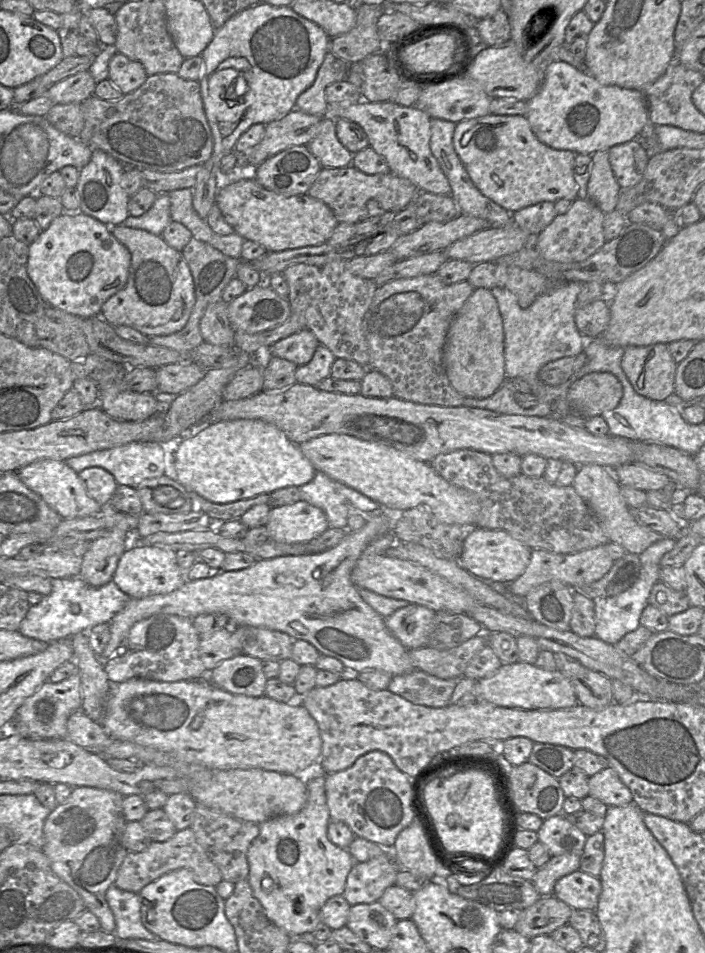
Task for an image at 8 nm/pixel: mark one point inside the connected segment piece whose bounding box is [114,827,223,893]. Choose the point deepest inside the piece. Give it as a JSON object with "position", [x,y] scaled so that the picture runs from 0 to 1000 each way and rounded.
{"position":[196,912]}

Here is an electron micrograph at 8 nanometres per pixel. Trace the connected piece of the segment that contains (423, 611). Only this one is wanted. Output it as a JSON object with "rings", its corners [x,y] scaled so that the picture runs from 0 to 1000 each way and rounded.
{"rings":[[[583,633],[545,650],[552,662],[582,682],[607,676],[620,648],[620,642],[604,636]]]}

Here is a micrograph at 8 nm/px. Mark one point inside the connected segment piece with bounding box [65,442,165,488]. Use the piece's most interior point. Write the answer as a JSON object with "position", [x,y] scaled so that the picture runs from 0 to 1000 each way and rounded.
{"position":[186,487]}

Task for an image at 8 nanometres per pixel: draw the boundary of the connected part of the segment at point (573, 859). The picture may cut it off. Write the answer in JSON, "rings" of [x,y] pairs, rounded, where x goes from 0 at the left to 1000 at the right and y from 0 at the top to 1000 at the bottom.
{"rings":[[[810,895],[787,897],[762,913],[753,925],[767,941],[784,939],[790,923],[821,913],[823,898]]]}

